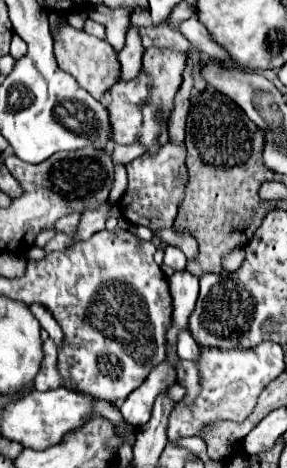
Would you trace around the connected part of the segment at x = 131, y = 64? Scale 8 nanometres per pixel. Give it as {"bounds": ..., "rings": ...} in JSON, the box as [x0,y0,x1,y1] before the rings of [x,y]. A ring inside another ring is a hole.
{"bounds":[118,27,144,81],"rings":[[[130,27],[128,35],[126,35],[126,47],[118,53],[118,59],[122,63],[120,81],[130,81],[130,79],[138,77],[140,67],[142,67],[142,53],[144,53],[144,47],[142,47],[142,39],[138,35],[138,29]]]}

